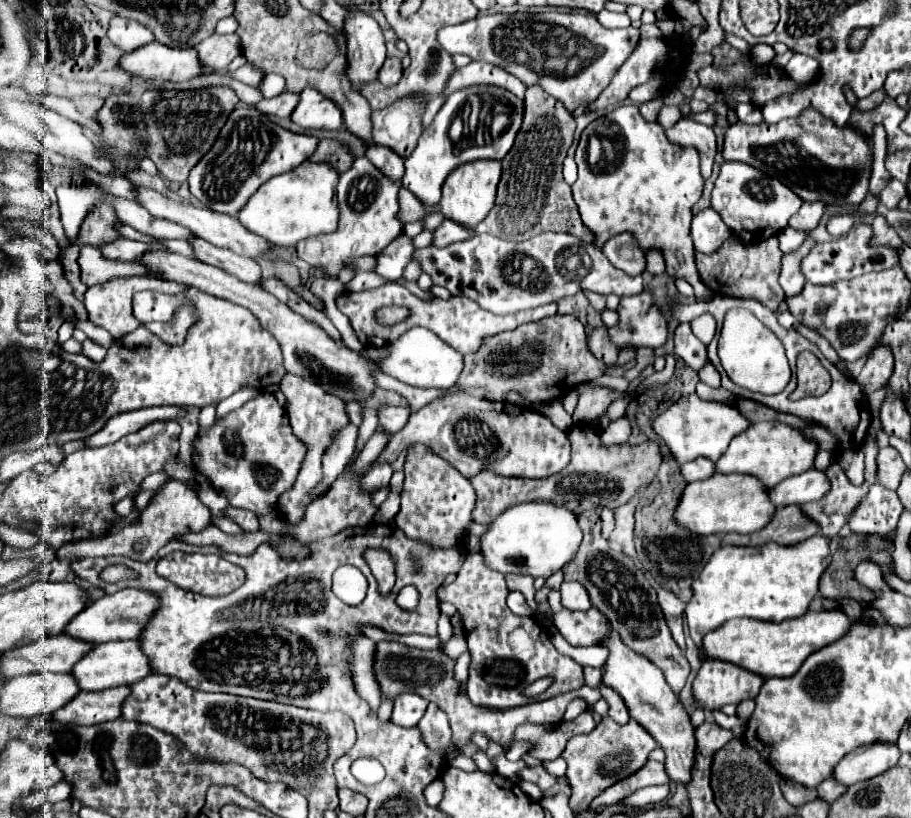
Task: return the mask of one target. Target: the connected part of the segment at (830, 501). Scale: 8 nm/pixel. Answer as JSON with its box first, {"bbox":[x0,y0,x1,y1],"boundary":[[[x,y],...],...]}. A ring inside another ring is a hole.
{"bbox":[800,461,870,539],"boundary":[[[834,461],[826,471],[826,477],[830,481],[830,491],[812,503],[800,505],[800,511],[818,523],[820,535],[828,539],[838,539],[842,537],[840,531],[848,523],[850,515],[860,507],[860,503],[866,499],[870,485],[854,485],[842,471],[842,467]]]}

